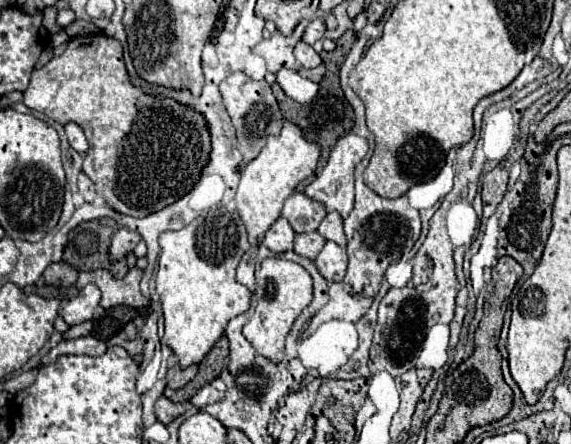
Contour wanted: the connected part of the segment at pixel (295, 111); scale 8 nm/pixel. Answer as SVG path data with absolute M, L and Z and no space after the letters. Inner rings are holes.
M349 29L347 33L343 33L343 37L337 39L337 49L335 49L333 53L325 53L325 51L323 51L323 63L327 65L327 73L325 73L325 77L323 77L321 83L319 83L319 85L321 85L319 101L313 101L311 105L299 105L299 103L295 103L293 99L285 97L285 95L283 95L283 89L281 89L277 83L271 85L275 97L277 97L279 105L281 105L283 117L289 119L289 121L293 121L293 123L297 123L297 125L301 125L305 137L317 141L317 143L323 147L323 157L321 157L319 167L323 167L325 157L327 157L329 151L333 149L335 141L337 141L341 135L345 135L345 133L349 133L349 131L353 129L353 117L355 117L355 113L353 113L353 107L351 107L349 103L345 103L345 95L343 95L343 91L341 91L341 85L339 85L339 67L341 67L345 55L351 51L351 45L355 43L355 39L357 39L355 31ZM285 99L289 99L289 103L285 103Z

